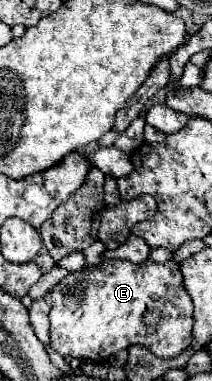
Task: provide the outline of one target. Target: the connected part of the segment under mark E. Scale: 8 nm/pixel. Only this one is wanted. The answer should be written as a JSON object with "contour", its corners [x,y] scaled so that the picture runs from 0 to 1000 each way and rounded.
{"contour":[[[486,682],[476,698],[439,709],[335,714],[288,735],[231,772],[222,793],[241,798],[241,908],[288,934],[335,934],[382,950],[505,950],[561,919],[599,919],[627,903],[684,908],[759,945],[844,934],[901,903],[910,861],[910,798],[882,766],[863,761],[863,719],[844,693],[797,682],[788,693],[627,693],[599,682]]]}

